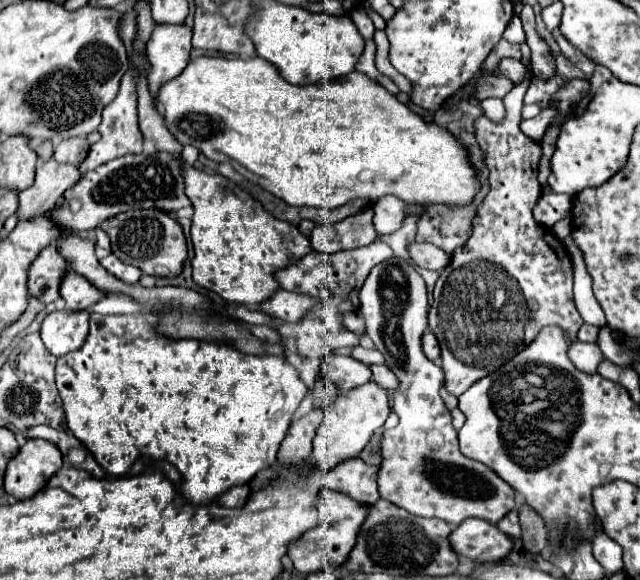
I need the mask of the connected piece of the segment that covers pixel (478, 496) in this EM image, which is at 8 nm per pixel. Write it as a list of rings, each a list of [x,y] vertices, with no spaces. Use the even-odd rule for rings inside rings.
[[[381,262],[361,286],[359,300],[359,310],[367,322],[367,334],[383,354],[387,368],[399,380],[393,392],[393,412],[399,416],[399,424],[387,430],[381,442],[383,464],[377,476],[381,498],[415,516],[441,518],[451,526],[459,526],[465,518],[483,518],[497,524],[515,508],[515,490],[491,468],[459,452],[451,414],[439,396],[445,382],[443,370],[421,350],[421,336],[427,330],[429,312],[425,280],[415,272],[413,264]]]

